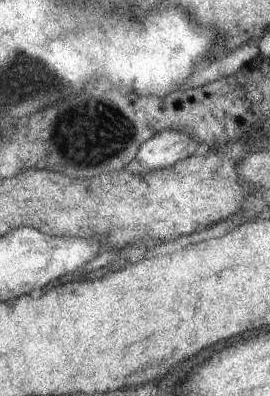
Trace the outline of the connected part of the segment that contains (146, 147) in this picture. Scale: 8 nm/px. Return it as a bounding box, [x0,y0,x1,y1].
[137,129,201,170]

